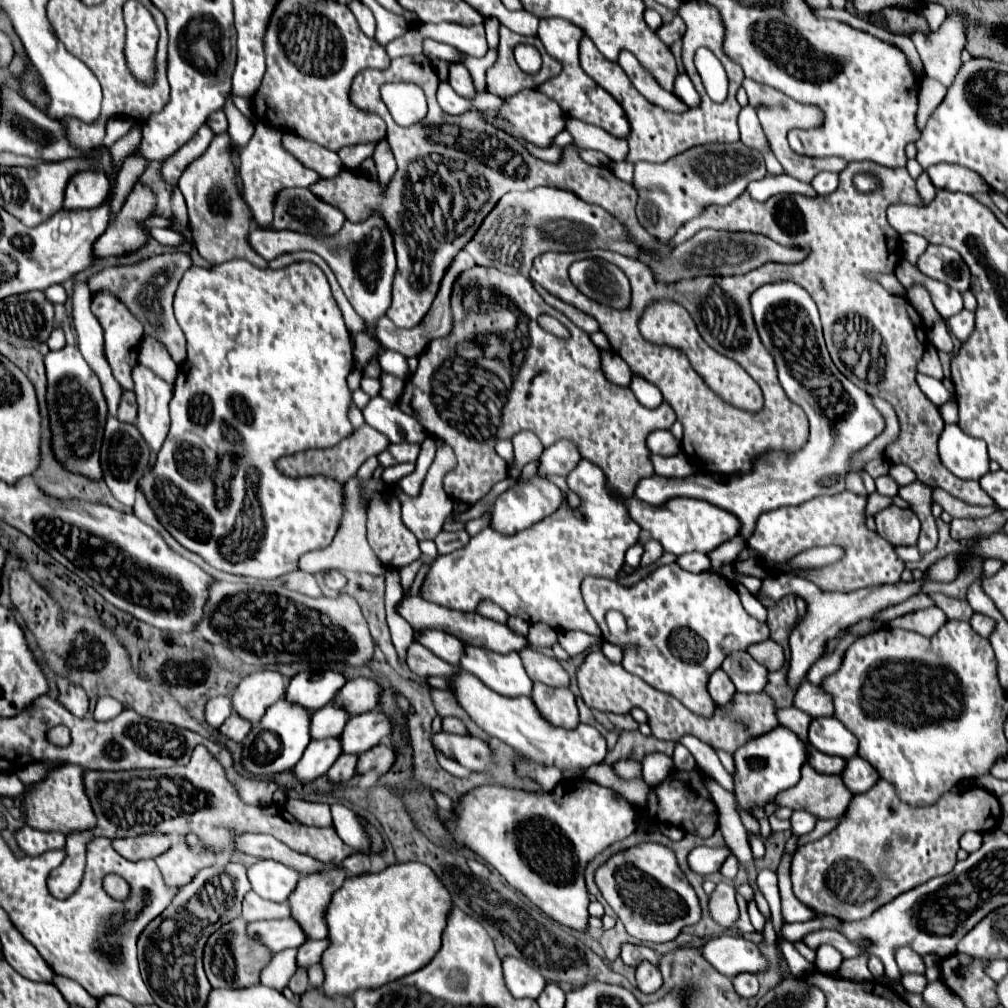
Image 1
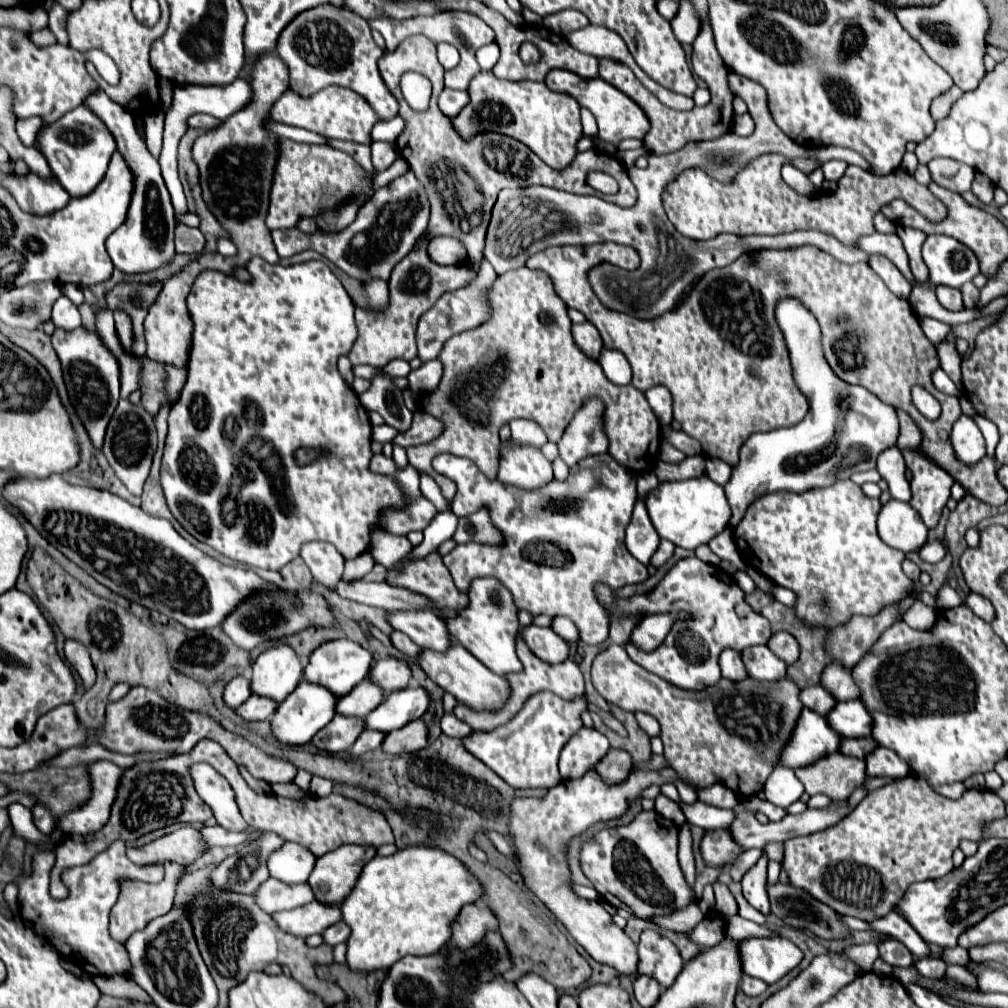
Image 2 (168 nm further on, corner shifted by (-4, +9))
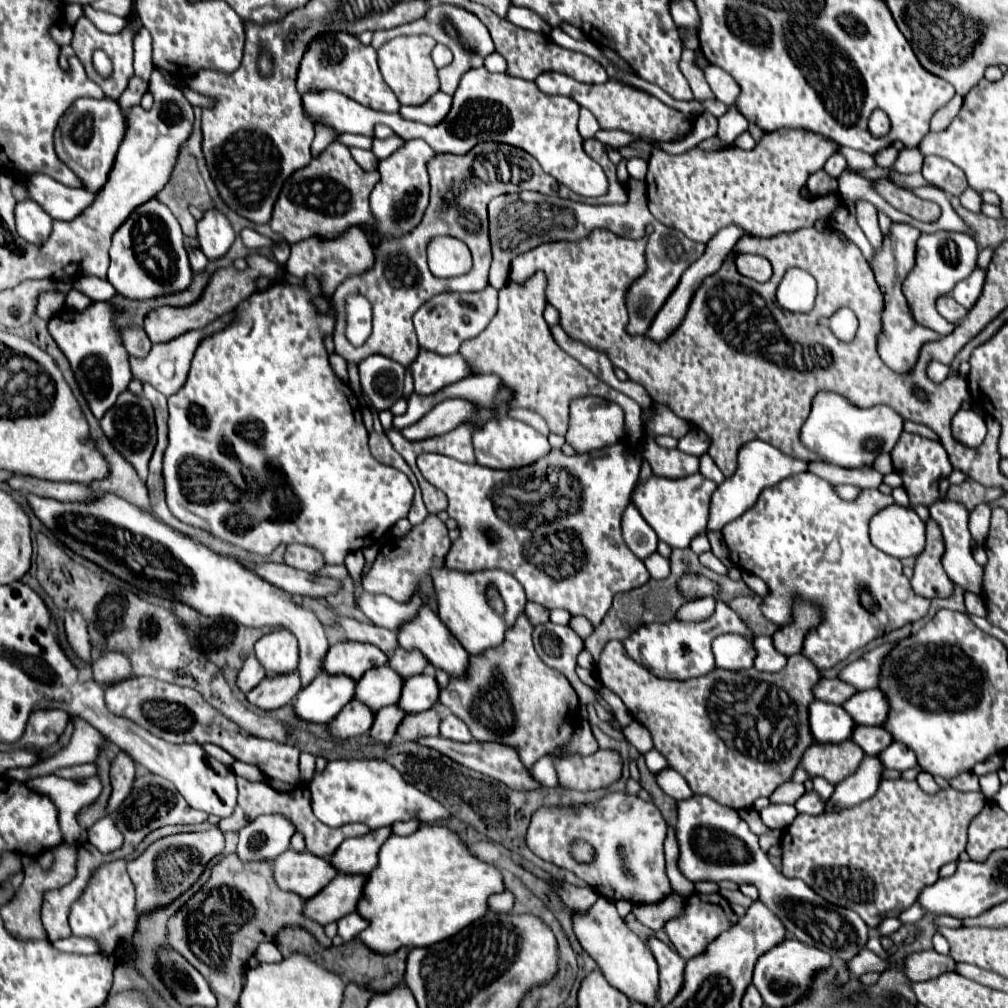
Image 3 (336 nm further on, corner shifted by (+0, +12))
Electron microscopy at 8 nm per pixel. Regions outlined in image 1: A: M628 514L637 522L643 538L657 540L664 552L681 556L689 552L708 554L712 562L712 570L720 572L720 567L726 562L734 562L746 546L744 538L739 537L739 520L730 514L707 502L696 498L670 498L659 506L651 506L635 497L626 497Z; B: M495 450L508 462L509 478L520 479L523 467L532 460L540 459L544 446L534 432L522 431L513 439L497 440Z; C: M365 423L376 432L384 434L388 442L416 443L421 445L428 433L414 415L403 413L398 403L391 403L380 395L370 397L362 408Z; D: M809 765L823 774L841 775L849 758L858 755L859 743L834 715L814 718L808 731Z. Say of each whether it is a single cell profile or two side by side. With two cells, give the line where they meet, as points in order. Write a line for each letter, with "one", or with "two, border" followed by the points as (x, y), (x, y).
A: two, border (737, 535), (733, 535), (707, 553)
B: two, border (511, 439), (513, 457), (510, 464)
C: one
D: two, border (809, 747), (812, 746), (825, 753), (844, 757), (847, 761)

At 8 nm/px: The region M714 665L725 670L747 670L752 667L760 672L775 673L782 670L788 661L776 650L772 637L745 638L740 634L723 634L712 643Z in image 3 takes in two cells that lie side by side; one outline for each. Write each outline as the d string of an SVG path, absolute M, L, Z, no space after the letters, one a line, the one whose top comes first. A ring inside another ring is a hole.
M723 634L714 638L712 643L714 665L725 670L747 670L754 667L756 648L753 639L740 634Z
M756 636L753 639L756 648L754 668L760 672L775 673L782 670L788 661L788 656L784 656L776 650L772 637Z

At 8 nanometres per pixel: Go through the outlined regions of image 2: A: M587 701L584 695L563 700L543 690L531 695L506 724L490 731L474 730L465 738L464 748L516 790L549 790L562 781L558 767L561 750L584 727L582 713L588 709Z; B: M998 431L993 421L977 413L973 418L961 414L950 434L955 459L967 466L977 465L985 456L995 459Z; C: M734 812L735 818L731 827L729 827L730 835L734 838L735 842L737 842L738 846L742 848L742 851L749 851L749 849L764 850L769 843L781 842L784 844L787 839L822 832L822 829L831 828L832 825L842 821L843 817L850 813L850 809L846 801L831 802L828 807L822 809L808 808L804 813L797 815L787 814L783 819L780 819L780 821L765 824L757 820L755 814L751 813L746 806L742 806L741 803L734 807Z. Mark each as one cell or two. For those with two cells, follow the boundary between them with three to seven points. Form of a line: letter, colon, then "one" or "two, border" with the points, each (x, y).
A: one
B: two, border (973, 418), (983, 436), (986, 455)
C: one

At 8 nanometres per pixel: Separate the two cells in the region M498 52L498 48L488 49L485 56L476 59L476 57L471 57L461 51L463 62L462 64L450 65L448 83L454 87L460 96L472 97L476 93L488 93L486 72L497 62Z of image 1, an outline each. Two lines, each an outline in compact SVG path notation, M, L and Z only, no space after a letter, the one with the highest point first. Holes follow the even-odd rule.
M494 48L493 50L487 51L485 56L476 59L476 57L471 57L469 54L460 52L463 56L462 65L468 69L468 73L472 78L472 83L474 83L474 88L477 93L488 93L486 85L486 72L495 62L497 62L499 49Z
M462 64L450 65L448 83L454 87L460 96L472 97L477 93L468 69Z

